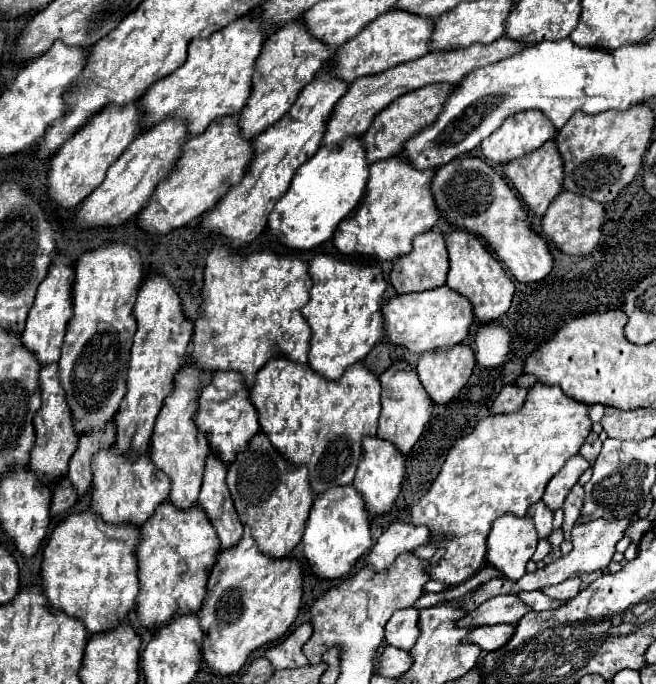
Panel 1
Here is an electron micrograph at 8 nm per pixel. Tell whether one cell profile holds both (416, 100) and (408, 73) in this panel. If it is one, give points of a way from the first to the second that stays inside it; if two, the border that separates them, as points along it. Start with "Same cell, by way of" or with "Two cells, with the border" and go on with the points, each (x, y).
Two cells, with the border (361, 137), (364, 136), (368, 127), (372, 124), (374, 117), (398, 97), (426, 85), (449, 83), (453, 86)

